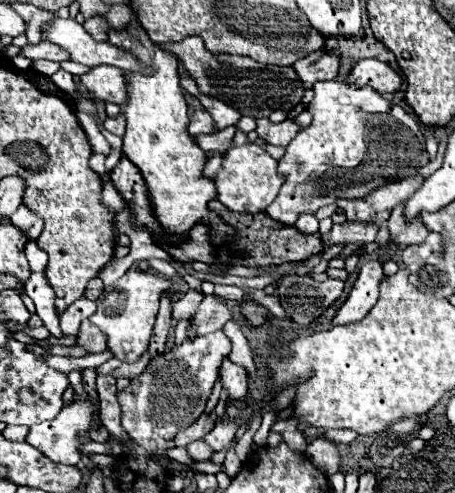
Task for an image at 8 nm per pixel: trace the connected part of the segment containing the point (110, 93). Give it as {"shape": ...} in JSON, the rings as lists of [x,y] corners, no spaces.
{"shape":[[[101,64],[89,68],[87,74],[79,76],[81,84],[87,88],[93,100],[103,100],[103,102],[113,102],[113,104],[125,104],[127,102],[127,90],[125,90],[125,80],[123,72],[119,68]]]}

